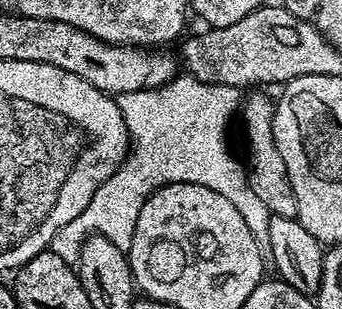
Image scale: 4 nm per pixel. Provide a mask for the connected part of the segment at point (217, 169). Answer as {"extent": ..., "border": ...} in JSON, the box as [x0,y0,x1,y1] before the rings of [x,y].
{"extent":[51,73,275,271],"border":[[[177,73],[176,77],[157,90],[139,90],[115,95],[118,108],[126,120],[126,128],[130,139],[128,155],[124,162],[94,192],[90,204],[70,224],[58,228],[52,238],[51,251],[64,262],[72,264],[79,259],[80,249],[89,234],[106,236],[122,251],[128,251],[130,240],[134,240],[134,224],[138,220],[138,212],[142,212],[142,204],[155,190],[161,190],[170,184],[198,184],[202,188],[210,188],[210,192],[218,192],[218,196],[226,196],[238,212],[242,212],[242,220],[246,220],[246,228],[250,228],[250,236],[254,236],[254,244],[258,244],[258,253],[262,255],[265,271],[275,271],[274,252],[270,249],[270,220],[272,213],[266,208],[254,188],[248,183],[248,172],[243,161],[236,159],[232,146],[228,143],[228,129],[232,126],[232,117],[237,117],[242,106],[242,94],[234,86],[215,86],[212,82],[200,82],[193,74]]]}

